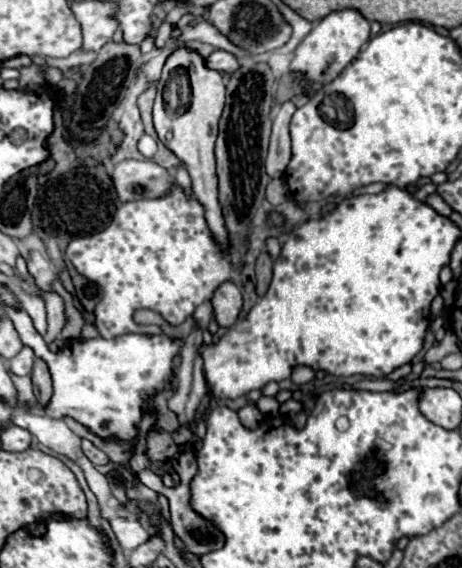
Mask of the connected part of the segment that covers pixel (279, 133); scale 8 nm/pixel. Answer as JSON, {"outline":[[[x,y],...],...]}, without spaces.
{"outline":[[[289,100],[281,106],[279,114],[273,120],[273,134],[267,156],[267,174],[271,178],[281,178],[291,156],[291,140],[289,140],[289,120],[295,112],[295,104]]]}

